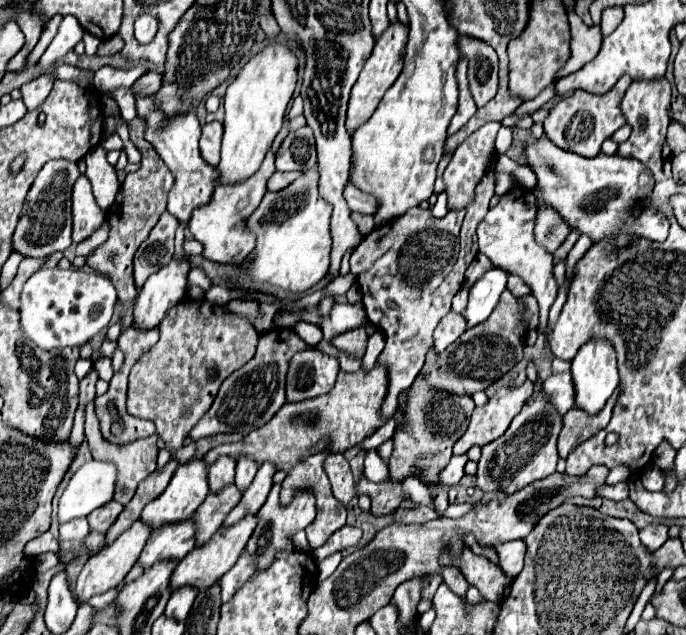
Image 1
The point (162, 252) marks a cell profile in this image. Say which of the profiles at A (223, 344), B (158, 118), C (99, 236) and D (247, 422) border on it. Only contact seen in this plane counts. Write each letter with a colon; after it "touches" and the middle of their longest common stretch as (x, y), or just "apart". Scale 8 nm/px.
A: apart
B: touches (174, 217)
C: apart
D: apart

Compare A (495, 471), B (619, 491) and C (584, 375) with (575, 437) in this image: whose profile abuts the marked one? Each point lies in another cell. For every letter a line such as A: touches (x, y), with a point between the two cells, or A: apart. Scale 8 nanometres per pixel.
A: touches (558, 437)
B: apart
C: touches (599, 410)

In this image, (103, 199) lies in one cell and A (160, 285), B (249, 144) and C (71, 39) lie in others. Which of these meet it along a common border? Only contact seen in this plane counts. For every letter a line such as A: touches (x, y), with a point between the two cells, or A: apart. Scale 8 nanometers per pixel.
A: apart
B: apart
C: apart

